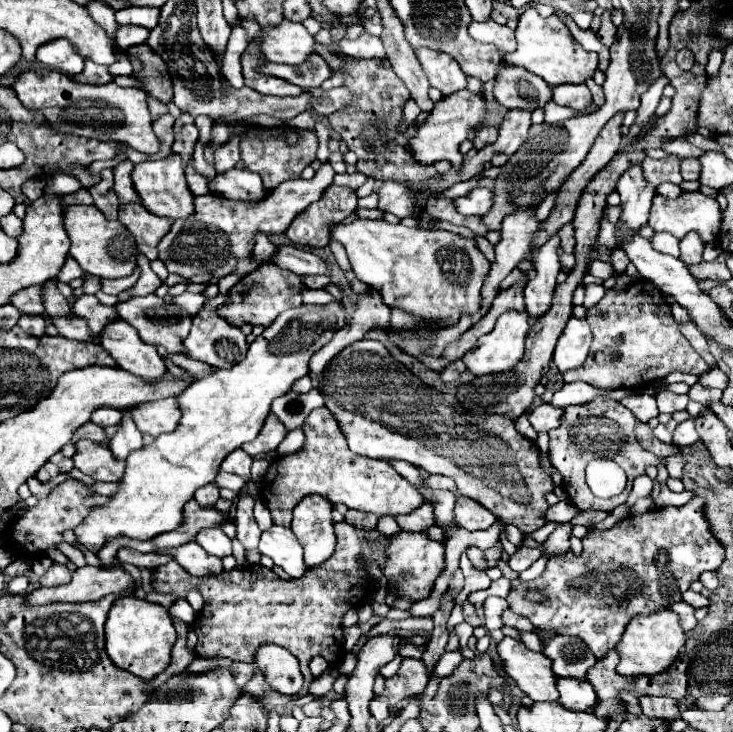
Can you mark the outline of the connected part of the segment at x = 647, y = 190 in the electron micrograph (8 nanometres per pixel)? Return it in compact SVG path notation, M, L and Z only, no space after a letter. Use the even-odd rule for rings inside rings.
M633 165L617 181L617 193L621 195L621 223L629 229L639 231L649 219L649 207L655 197L655 187L643 177L643 167Z

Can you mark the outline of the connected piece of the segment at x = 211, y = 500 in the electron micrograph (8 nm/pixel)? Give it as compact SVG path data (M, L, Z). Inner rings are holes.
M205 485L195 493L195 501L201 503L201 507L215 507L215 503L219 501L219 489L215 485Z

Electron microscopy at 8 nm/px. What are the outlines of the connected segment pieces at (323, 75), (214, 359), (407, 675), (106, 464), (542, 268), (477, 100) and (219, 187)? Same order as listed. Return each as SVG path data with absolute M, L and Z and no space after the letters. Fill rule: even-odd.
M313 53L305 63L297 65L297 67L267 63L259 71L265 73L265 75L281 77L281 79L285 79L289 83L299 85L301 89L317 89L317 87L321 87L321 83L325 79L331 77L331 69L327 67L327 63L317 53Z
M193 317L191 333L183 339L183 347L191 359L203 361L215 369L231 369L235 363L243 361L247 353L247 341L241 329L221 317Z
M403 659L401 669L393 677L385 679L383 697L387 701L389 711L393 713L403 699L423 693L427 681L429 681L429 669L421 659Z
M79 439L75 447L77 453L73 455L73 463L79 471L95 481L121 481L125 463L115 461L105 445L91 439Z
M555 233L553 237L549 237L547 243L539 245L533 249L531 259L533 259L533 267L535 267L535 277L531 277L525 285L525 307L527 313L541 317L549 305L551 305L551 297L553 297L553 289L555 289L555 277L559 273L559 235Z
M463 89L449 97L441 97L441 103L435 103L435 109L429 113L427 121L417 127L417 135L409 141L409 149L421 163L435 163L439 159L447 159L455 169L461 169L463 155L459 153L459 143L467 139L469 129L477 129L483 123L485 115L487 115L487 101L479 93Z
M237 167L225 173L217 173L213 179L207 181L207 185L213 193L235 201L259 201L267 193L257 173Z

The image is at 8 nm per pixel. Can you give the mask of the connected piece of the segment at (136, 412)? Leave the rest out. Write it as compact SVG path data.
M159 399L151 403L141 403L129 409L139 431L149 433L153 437L161 433L169 433L177 427L181 419L181 411L177 407L177 399Z

